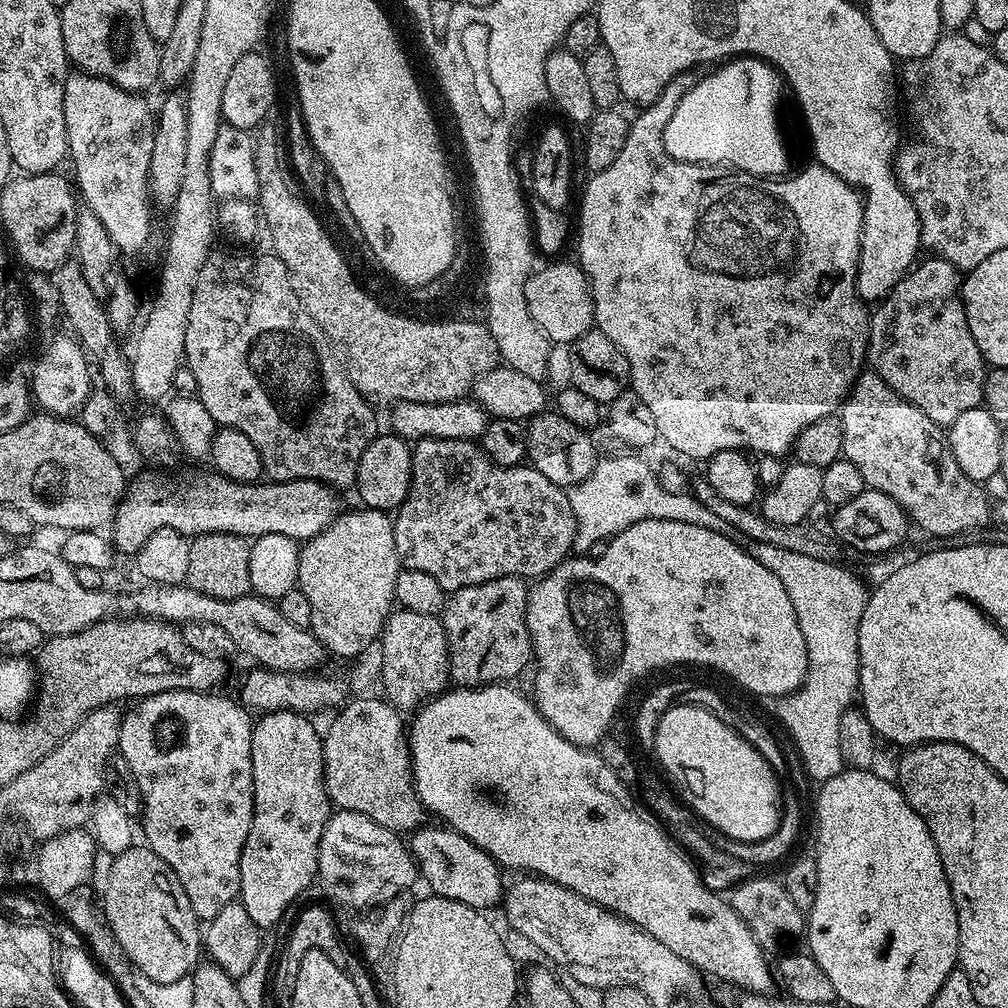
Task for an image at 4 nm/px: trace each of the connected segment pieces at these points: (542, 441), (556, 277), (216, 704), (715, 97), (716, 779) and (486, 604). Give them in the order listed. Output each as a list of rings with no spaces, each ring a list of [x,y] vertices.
[[[545,410],[529,419],[527,463],[538,470],[538,474],[546,474],[550,482],[559,488],[570,489],[578,482],[590,478],[598,459],[596,444],[585,429],[568,422],[557,410]]]
[[[548,262],[548,265],[540,266],[528,279],[526,290],[526,306],[530,310],[530,318],[544,331],[553,345],[571,345],[582,334],[586,334],[593,327],[592,319],[592,289],[588,286],[588,280],[584,277],[584,271],[579,263],[556,264],[560,262]]]
[[[163,692],[157,696],[143,697],[135,705],[133,712],[124,712],[120,721],[119,755],[130,762],[130,770],[134,770],[134,778],[138,778],[138,790],[142,794],[142,821],[144,820],[144,836],[146,846],[178,874],[178,882],[182,882],[182,890],[186,890],[186,898],[190,898],[190,906],[194,906],[194,914],[207,922],[219,914],[225,906],[230,906],[240,894],[240,859],[242,846],[246,846],[246,834],[250,834],[250,826],[254,818],[254,774],[252,773],[252,755],[250,742],[252,741],[252,726],[254,716],[249,709],[235,699],[227,700],[220,694],[206,692]]]
[[[737,57],[679,97],[677,108],[664,132],[665,146],[674,159],[705,166],[726,165],[765,178],[780,178],[788,171],[788,150],[778,120],[778,102],[784,82],[771,64],[756,57]]]
[[[677,702],[662,714],[656,731],[654,755],[660,764],[676,779],[676,784],[688,795],[687,807],[697,812],[708,824],[716,827],[717,833],[732,840],[760,840],[774,834],[779,826],[782,809],[782,787],[777,773],[764,760],[752,744],[748,744],[733,728],[713,712],[694,704]]]
[[[503,576],[474,586],[466,586],[447,597],[442,613],[448,639],[448,675],[453,685],[481,688],[484,684],[515,681],[519,671],[530,664],[534,653],[532,639],[524,621],[529,585],[518,576]]]

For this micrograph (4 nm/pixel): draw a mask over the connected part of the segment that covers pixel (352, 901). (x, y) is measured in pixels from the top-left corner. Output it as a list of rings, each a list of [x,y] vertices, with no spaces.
[[[345,808],[333,811],[318,846],[319,883],[324,883],[325,890],[338,903],[349,904],[352,910],[407,893],[407,888],[418,880],[418,869],[411,847],[400,840],[403,839],[397,833],[386,826],[378,826],[378,822],[366,818],[366,814]]]

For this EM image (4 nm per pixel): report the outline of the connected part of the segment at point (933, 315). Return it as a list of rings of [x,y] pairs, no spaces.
[[[939,258],[921,259],[875,305],[868,326],[868,354],[866,364],[892,387],[906,402],[918,406],[930,422],[947,426],[954,423],[958,414],[981,407],[984,403],[984,377],[986,361],[970,334],[962,295],[962,273],[950,262]]]

